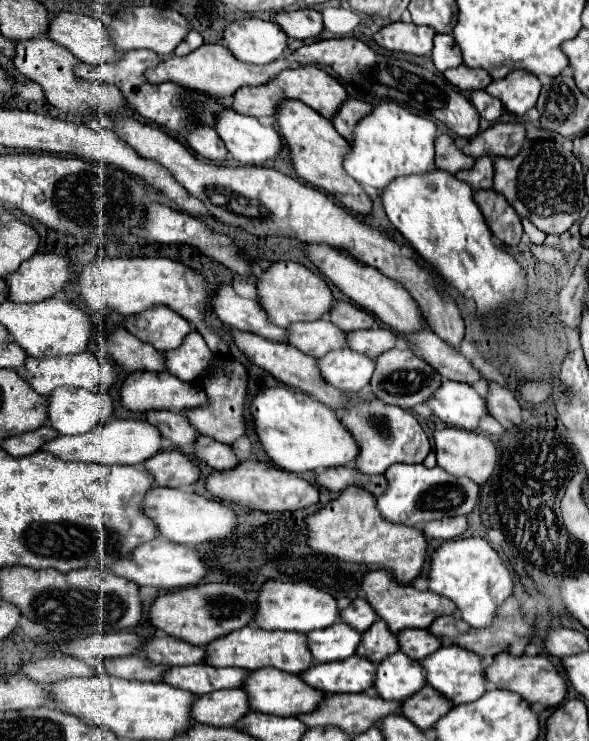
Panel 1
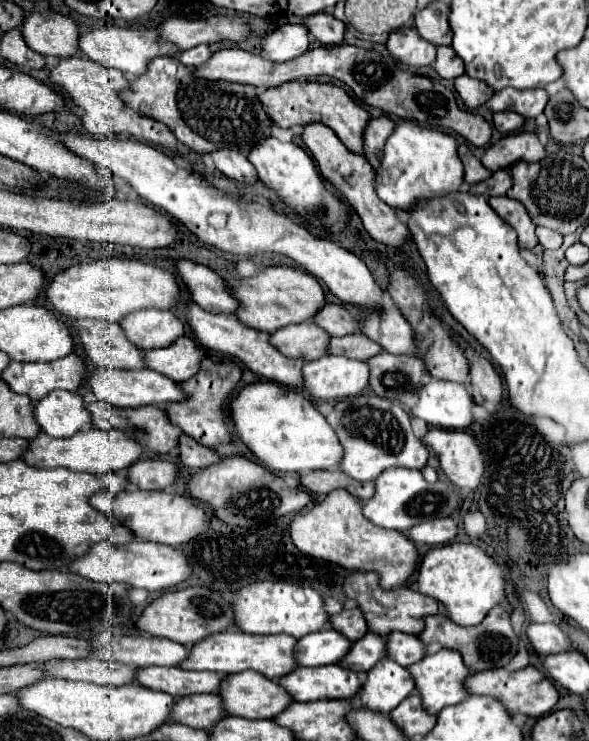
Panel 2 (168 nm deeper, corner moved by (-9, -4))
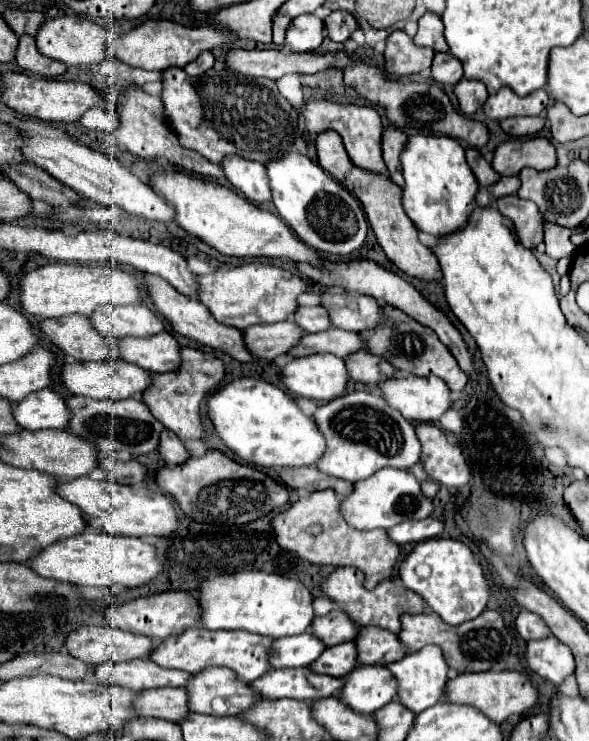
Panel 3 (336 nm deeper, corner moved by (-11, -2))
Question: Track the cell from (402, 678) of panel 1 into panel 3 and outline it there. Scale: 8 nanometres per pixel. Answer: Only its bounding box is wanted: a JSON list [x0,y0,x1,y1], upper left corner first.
[338,666,396,714]

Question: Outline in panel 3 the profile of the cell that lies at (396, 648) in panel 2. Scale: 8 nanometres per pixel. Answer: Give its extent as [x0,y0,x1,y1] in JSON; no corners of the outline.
[354,626,406,666]

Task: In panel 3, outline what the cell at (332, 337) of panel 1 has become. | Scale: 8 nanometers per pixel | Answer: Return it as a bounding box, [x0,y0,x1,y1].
[242,320,302,362]

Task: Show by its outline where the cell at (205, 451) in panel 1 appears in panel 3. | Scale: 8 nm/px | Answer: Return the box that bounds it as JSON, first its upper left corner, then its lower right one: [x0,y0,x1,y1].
[158,430,190,464]

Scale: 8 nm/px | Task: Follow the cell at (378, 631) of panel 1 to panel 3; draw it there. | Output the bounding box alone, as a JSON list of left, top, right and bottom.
[308,642,356,678]

